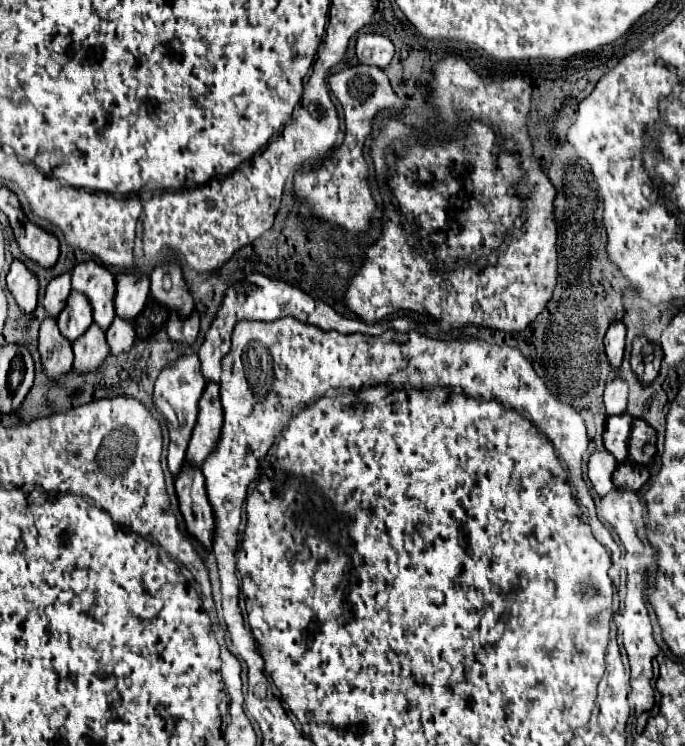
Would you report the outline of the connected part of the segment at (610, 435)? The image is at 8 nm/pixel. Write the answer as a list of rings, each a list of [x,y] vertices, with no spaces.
[[[621,413],[621,417],[607,417],[605,431],[603,431],[603,443],[613,457],[623,463],[627,461],[627,441],[631,435],[633,417],[629,413]]]

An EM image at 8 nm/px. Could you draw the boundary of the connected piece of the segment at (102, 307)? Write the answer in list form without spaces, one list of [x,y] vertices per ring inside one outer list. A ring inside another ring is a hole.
[[[85,261],[73,269],[73,289],[87,295],[93,307],[93,319],[107,329],[115,319],[115,277],[97,261]]]

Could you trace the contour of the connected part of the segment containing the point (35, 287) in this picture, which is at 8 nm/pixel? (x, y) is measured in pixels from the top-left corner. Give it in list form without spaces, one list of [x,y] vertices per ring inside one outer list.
[[[13,261],[7,273],[7,287],[13,293],[17,305],[25,311],[31,313],[37,305],[37,293],[39,293],[39,281],[37,277],[21,263]]]

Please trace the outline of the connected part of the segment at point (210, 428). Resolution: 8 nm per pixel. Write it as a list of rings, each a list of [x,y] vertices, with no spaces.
[[[207,381],[205,393],[201,395],[201,417],[197,417],[197,425],[193,427],[193,437],[187,449],[187,461],[201,467],[205,457],[217,443],[219,431],[223,425],[223,409],[219,401],[219,383]]]

